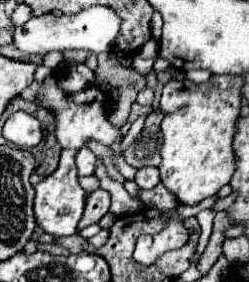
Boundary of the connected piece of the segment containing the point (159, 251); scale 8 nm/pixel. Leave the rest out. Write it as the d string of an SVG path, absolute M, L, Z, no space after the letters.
M210 196L210 198L206 198L206 200L202 200L202 202L194 204L194 206L182 206L180 204L178 208L168 210L168 216L172 218L168 222L168 226L156 235L140 236L135 246L134 258L140 264L154 264L156 258L160 258L162 254L186 244L190 236L188 230L182 226L182 220L188 218L188 216L196 216L204 208L214 206L216 200L218 200L216 196Z

